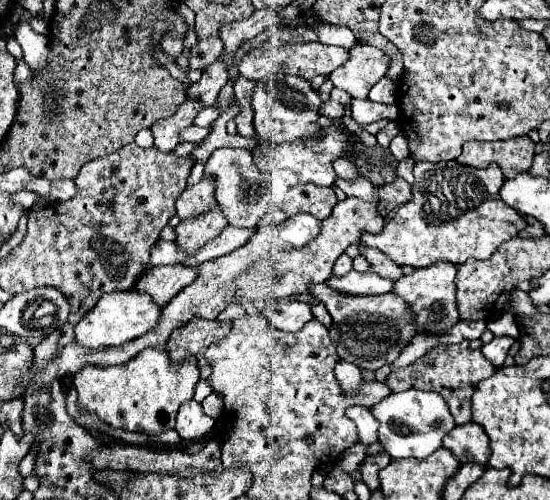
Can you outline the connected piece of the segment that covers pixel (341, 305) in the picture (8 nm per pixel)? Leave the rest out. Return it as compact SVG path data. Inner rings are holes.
M315 284L309 288L329 310L333 324L329 328L331 340L337 346L337 354L341 360L357 364L365 370L377 370L385 364L391 364L401 348L411 342L417 334L413 324L413 314L407 304L393 294L379 294L379 296L345 296L331 290L327 284Z

